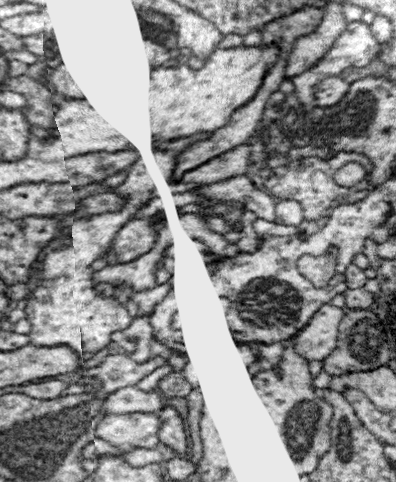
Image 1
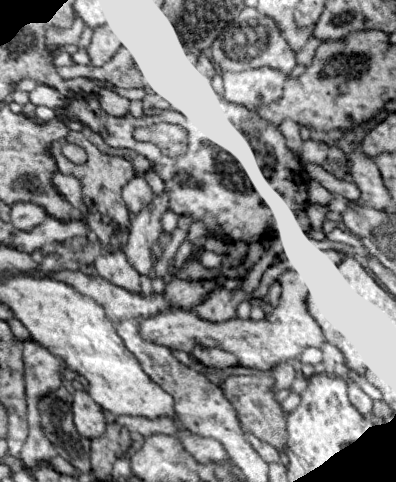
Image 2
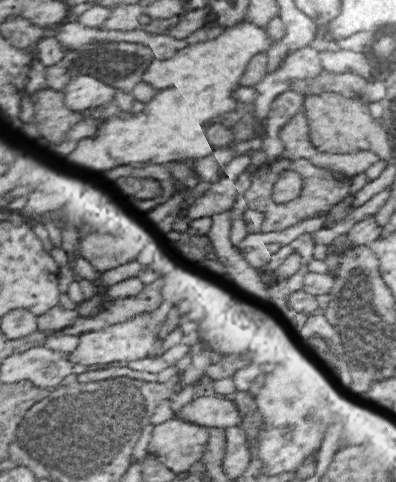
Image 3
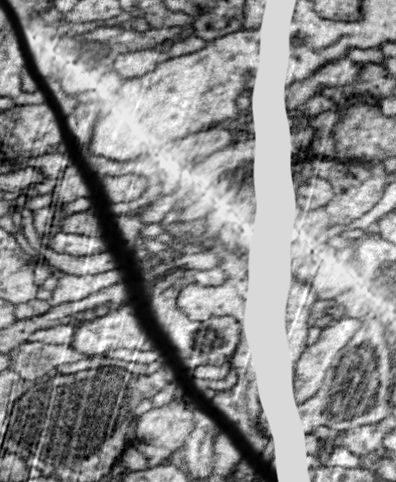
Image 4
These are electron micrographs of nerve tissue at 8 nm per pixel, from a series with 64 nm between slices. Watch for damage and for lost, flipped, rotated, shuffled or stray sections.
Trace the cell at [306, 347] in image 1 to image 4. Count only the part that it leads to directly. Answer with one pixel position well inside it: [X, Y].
[313, 365]

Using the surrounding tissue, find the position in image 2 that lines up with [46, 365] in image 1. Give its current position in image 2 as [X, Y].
[366, 289]

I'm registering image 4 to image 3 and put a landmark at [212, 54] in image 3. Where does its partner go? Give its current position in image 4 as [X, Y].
[196, 68]

